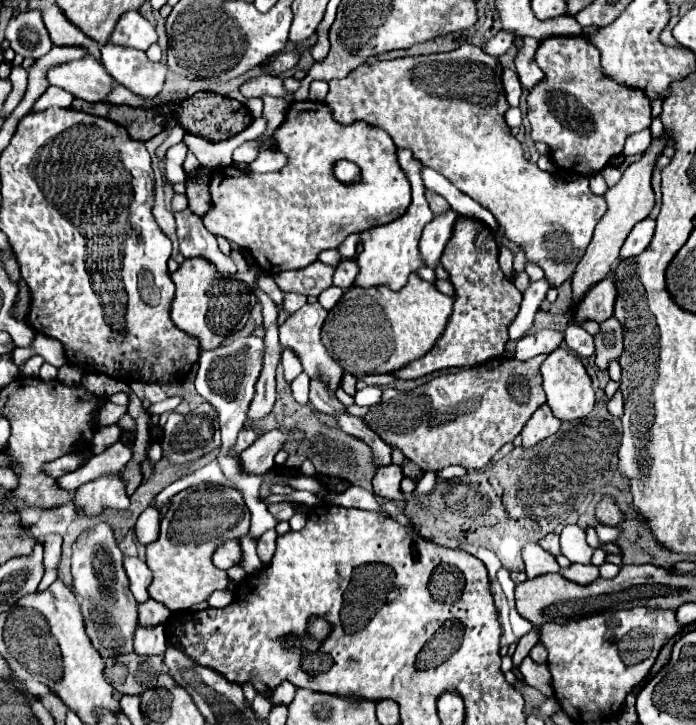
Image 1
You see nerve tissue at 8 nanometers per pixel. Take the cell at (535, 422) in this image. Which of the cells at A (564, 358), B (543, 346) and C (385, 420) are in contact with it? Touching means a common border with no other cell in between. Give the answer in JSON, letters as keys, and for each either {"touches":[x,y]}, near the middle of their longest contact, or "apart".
{"A":{"touches":[553,414]},"B":"apart","C":{"touches":[531,415]}}

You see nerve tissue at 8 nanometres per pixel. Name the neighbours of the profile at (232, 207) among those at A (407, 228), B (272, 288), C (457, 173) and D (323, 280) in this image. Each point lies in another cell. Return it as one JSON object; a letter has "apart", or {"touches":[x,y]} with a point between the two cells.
{"A":{"touches":[410,194]},"B":{"touches":[268,274]},"C":{"touches":[359,122]},"D":{"touches":[297,269]}}

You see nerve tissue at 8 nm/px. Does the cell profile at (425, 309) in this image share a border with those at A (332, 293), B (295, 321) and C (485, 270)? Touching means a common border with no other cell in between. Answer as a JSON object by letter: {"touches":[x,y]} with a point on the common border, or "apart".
{"A":{"touches":[337,302]},"B":{"touches":[325,346]},"C":{"touches":[434,343]}}

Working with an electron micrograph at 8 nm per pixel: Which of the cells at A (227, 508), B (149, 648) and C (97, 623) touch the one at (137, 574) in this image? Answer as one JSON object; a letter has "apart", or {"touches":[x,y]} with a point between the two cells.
{"A":{"touches":[152,578]},"B":"apart","C":{"touches":[128,582]}}

